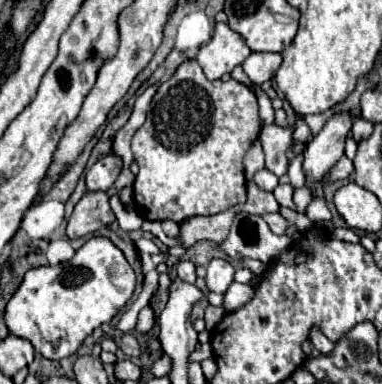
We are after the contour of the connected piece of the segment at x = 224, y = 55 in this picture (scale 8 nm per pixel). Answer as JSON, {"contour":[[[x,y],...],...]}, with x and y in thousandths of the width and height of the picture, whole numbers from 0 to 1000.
{"contour":[[[568,57],[558,99],[521,125],[516,161],[526,167],[547,208],[573,208],[584,193],[599,193],[615,172],[636,167],[657,141],[631,89],[615,89],[594,63]]]}

